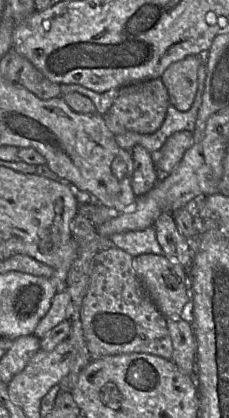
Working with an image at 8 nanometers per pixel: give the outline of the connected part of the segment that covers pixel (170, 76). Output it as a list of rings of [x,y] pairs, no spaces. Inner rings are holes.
[[[200,55],[188,56],[170,65],[161,76],[171,105],[179,111],[188,111],[195,100],[200,65]]]

